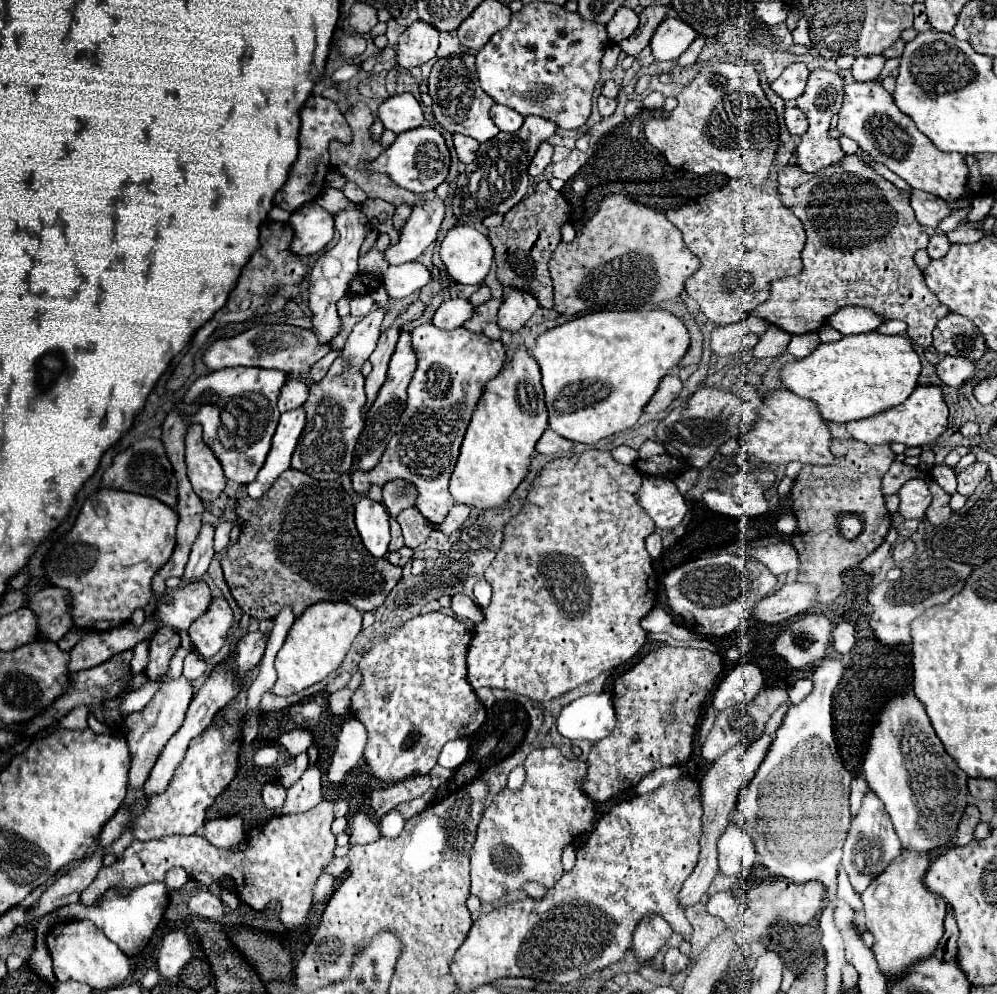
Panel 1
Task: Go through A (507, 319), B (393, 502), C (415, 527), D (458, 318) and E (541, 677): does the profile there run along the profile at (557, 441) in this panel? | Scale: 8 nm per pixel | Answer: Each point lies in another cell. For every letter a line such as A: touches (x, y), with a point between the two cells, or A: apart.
A: apart
B: apart
C: apart
D: apart
E: touches (562, 454)

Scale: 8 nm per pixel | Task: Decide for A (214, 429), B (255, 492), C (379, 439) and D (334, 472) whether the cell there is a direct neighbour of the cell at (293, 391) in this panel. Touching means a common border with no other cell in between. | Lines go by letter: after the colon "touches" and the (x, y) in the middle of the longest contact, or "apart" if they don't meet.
A: touches (278, 396)
B: touches (292, 409)
C: apart
D: touches (308, 395)

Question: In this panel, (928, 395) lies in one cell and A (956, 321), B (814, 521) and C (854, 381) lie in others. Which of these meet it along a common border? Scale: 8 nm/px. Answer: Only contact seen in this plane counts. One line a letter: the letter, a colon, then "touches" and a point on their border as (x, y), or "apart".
A: apart
B: touches (868, 443)
C: touches (883, 411)

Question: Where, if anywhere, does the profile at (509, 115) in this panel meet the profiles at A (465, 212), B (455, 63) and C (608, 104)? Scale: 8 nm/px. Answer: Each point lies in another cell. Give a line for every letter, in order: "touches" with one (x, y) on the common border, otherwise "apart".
A: touches (516, 130)
B: touches (492, 118)
C: apart

